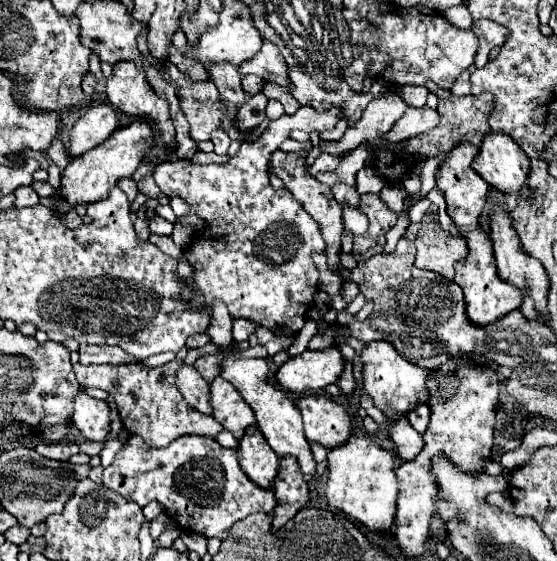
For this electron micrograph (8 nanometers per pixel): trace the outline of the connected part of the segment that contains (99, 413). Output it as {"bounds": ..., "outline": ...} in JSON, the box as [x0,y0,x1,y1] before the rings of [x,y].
{"bounds":[72,390,110,442],"outline":[[[80,390],[74,398],[72,422],[86,440],[102,442],[110,432],[110,408],[104,400],[96,400]]]}

